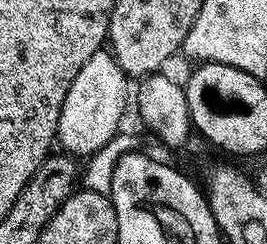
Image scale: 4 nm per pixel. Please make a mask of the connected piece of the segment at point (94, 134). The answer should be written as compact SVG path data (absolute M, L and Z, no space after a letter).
M109 50L94 52L74 77L63 100L56 128L57 142L67 154L89 157L104 147L119 132L121 121L130 103L130 79L125 75Z

